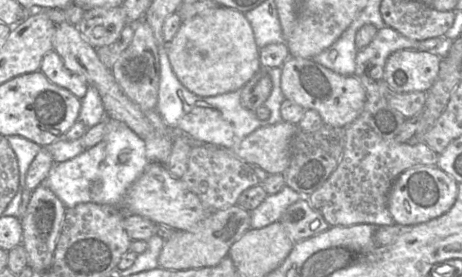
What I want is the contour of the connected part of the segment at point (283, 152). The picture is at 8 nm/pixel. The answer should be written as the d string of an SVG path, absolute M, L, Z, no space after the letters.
M282 121L256 129L229 150L269 174L282 174L289 166L290 143L298 131L297 125Z

